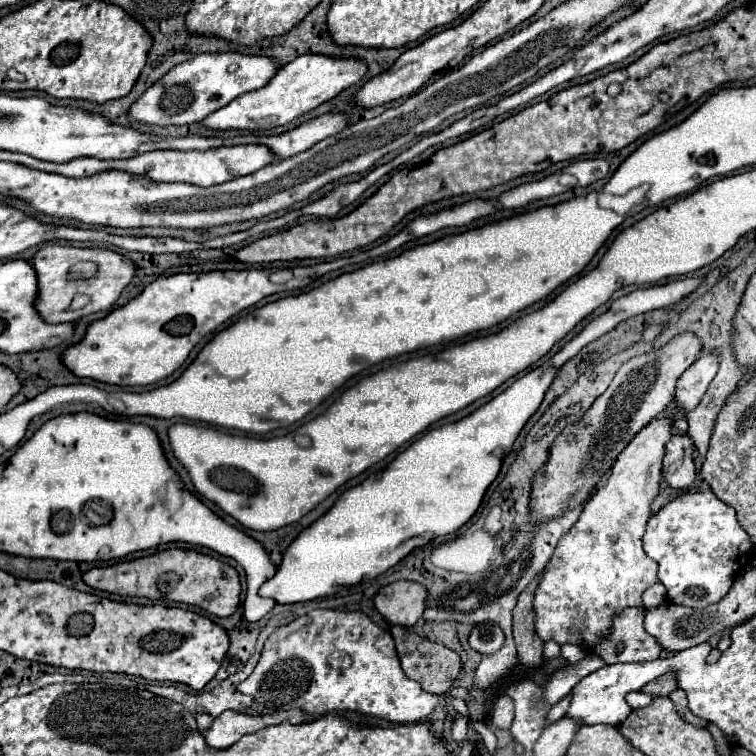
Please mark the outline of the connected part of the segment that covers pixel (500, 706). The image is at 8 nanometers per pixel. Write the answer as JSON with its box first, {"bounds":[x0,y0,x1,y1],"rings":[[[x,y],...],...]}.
{"bounds":[488,694,514,730],"rings":[[[502,694],[496,702],[494,702],[494,708],[490,712],[490,718],[488,722],[498,728],[498,730],[508,730],[510,724],[514,720],[514,702],[510,700],[510,696]]]}

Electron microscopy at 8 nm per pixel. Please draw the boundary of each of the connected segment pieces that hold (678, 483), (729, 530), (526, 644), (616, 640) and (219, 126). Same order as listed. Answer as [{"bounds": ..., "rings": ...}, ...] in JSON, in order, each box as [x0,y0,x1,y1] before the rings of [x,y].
[{"bounds":[662,434,696,488],"rings":[[[674,434],[666,444],[666,458],[662,462],[662,474],[672,488],[688,488],[696,478],[692,460],[694,442],[686,434]]]},{"bounds":[644,490,754,608],"rings":[[[712,490],[682,494],[668,502],[664,508],[660,508],[660,512],[656,512],[648,520],[644,550],[652,560],[658,562],[658,580],[666,586],[668,600],[690,608],[706,608],[720,602],[728,594],[736,574],[748,564],[750,554],[754,554],[752,542],[748,534],[740,528],[734,508],[716,498]]]},{"bounds":[514,572,542,666],"rings":[[[542,572],[524,588],[524,592],[518,598],[518,604],[514,608],[514,640],[516,640],[516,648],[518,648],[518,656],[520,662],[524,666],[540,666],[542,664],[542,638],[536,634],[534,628],[534,608],[532,608],[532,600],[534,600],[534,592],[540,584]]]},{"bounds":[592,608,660,664],"rings":[[[626,608],[616,614],[608,632],[602,636],[592,654],[600,656],[606,664],[618,662],[644,662],[660,658],[660,644],[644,630],[644,608]]]},{"bounds":[202,56,366,130],"rings":[[[298,56],[290,64],[278,68],[266,88],[242,94],[232,100],[226,108],[212,112],[202,120],[202,126],[210,130],[270,130],[276,126],[284,126],[298,116],[314,110],[316,106],[332,100],[344,88],[356,84],[366,74],[366,64],[362,60],[344,60],[344,58],[328,58],[328,56]]]}]

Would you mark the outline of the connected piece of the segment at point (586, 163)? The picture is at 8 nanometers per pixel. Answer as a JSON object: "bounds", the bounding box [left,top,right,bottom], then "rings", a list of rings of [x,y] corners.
{"bounds":[570,158,608,186],"rings":[[[602,158],[580,160],[570,164],[570,174],[578,180],[578,186],[590,186],[608,174],[608,162]]]}

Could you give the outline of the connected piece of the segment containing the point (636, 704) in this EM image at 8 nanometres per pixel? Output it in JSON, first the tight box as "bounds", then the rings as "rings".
{"bounds":[626,692,652,708],"rings":[[[630,692],[630,694],[626,694],[626,702],[632,708],[644,708],[644,706],[648,706],[650,700],[652,700],[652,696],[646,696],[644,692]]]}

